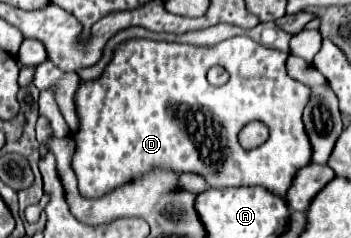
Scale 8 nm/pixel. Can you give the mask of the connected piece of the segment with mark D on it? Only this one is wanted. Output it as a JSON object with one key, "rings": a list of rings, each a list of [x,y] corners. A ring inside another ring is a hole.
{"rings":[[[236,36],[236,38],[230,38],[230,40],[224,40],[220,42],[216,48],[192,48],[192,46],[186,46],[186,44],[168,44],[168,42],[152,42],[152,40],[130,40],[126,44],[122,44],[112,62],[106,66],[104,74],[100,80],[94,80],[94,82],[82,82],[78,92],[76,92],[76,108],[78,108],[78,116],[80,116],[80,128],[78,132],[74,134],[76,138],[76,156],[72,160],[72,166],[76,168],[76,176],[80,176],[80,192],[84,192],[84,196],[102,196],[104,192],[116,188],[116,184],[122,184],[122,182],[128,182],[136,176],[142,176],[144,172],[148,172],[148,168],[154,168],[154,166],[160,166],[160,168],[172,168],[174,172],[196,172],[200,176],[206,178],[208,186],[212,188],[230,188],[230,186],[264,186],[268,188],[270,192],[274,194],[280,194],[284,196],[288,192],[288,188],[292,186],[292,180],[296,176],[296,172],[300,168],[304,168],[310,158],[312,158],[312,146],[310,146],[310,140],[304,132],[304,124],[302,124],[302,110],[308,102],[308,88],[296,80],[292,80],[288,74],[286,74],[286,58],[288,54],[286,52],[280,52],[280,50],[274,50],[274,48],[268,48],[268,46],[262,46],[258,42],[254,42],[252,38],[248,36]],[[212,66],[222,66],[228,70],[230,74],[230,80],[224,84],[224,86],[212,86],[208,84],[206,80],[206,72],[212,68]],[[248,122],[264,122],[270,130],[270,136],[268,140],[254,148],[254,150],[244,150],[240,144],[238,144],[238,132],[248,124]]]}

